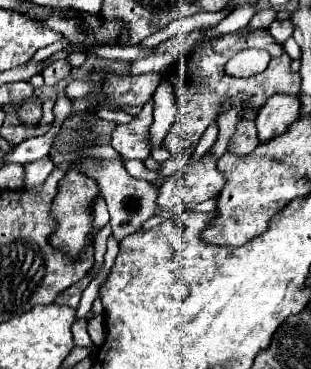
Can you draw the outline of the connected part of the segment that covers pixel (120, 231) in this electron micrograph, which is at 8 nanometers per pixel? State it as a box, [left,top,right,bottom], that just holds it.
[76,157,158,241]

